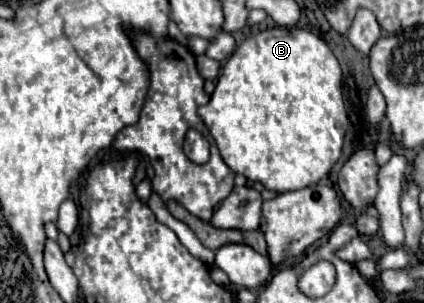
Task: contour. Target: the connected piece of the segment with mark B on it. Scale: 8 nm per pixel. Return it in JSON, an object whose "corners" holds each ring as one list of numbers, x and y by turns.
{"corners":[[270,28,246,38,224,62,216,90,198,116,218,144,222,160,248,180,258,180,274,192,302,190,328,176,341,157,348,114,342,94,342,70,319,35,302,28]]}

